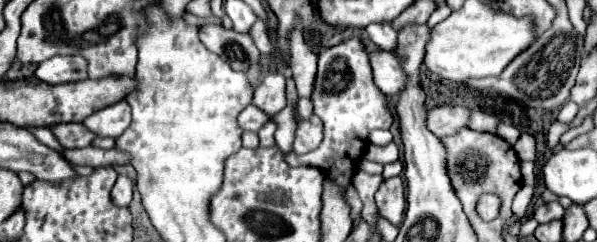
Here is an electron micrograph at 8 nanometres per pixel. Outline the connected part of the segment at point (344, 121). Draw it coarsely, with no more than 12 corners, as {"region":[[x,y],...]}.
{"region":[[362,39],[318,53],[314,113],[324,139],[312,165],[346,189],[370,131],[392,125]]}

